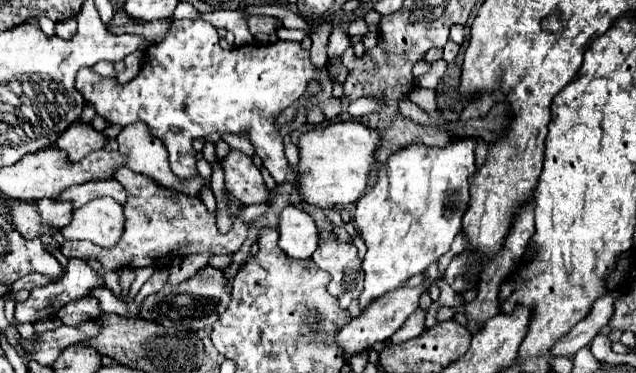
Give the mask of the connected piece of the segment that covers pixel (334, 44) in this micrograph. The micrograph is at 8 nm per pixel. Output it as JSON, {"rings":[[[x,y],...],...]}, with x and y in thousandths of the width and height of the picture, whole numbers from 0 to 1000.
{"rings":[[[524,72],[520,94],[517,94],[517,153],[533,153],[546,126],[552,126],[549,115],[549,94],[536,78],[536,72]]]}

